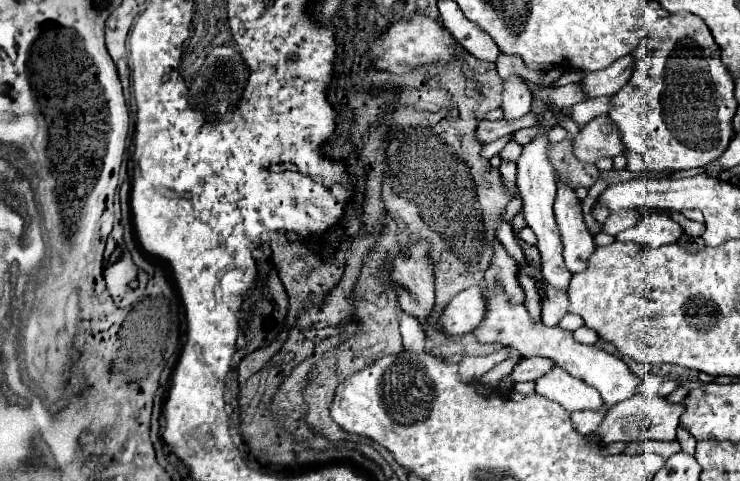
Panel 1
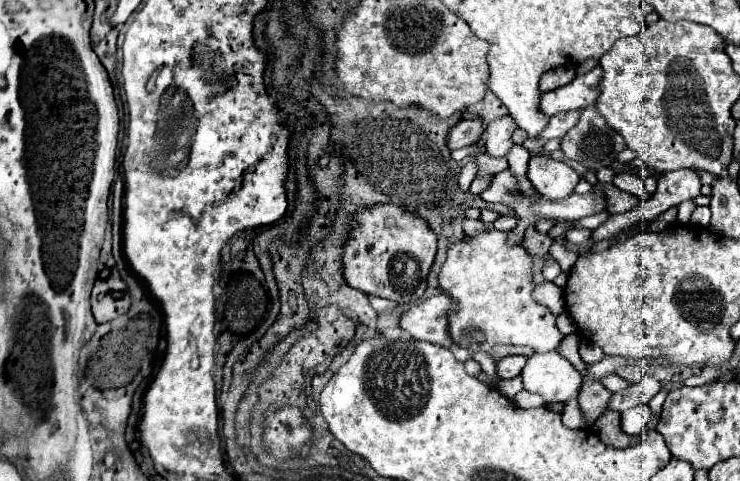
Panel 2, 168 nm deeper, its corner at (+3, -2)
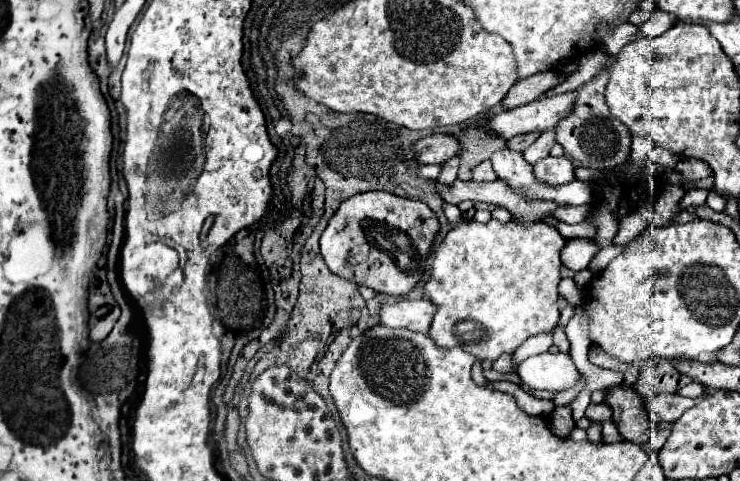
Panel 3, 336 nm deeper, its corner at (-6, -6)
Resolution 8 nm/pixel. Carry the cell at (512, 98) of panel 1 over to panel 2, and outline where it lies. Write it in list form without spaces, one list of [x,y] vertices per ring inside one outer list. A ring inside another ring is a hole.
[[[505,115],[497,121],[493,121],[487,127],[487,139],[485,139],[485,153],[491,157],[503,157],[507,159],[509,149],[513,147],[511,141],[511,133],[515,131],[515,121],[511,119],[511,115]]]

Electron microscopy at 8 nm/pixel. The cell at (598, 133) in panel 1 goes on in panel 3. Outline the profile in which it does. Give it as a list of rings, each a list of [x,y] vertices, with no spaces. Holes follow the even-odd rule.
[[[602,71],[598,77],[588,81],[578,89],[578,103],[570,117],[562,119],[556,125],[556,141],[566,149],[566,153],[572,155],[572,159],[580,161],[584,167],[594,169],[616,169],[630,157],[630,145],[632,135],[614,117],[610,117],[610,111],[606,109],[606,101],[602,97],[602,89],[606,87],[608,71]]]

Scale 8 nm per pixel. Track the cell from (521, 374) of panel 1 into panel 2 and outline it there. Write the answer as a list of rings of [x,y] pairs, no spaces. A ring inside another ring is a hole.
[[[509,355],[509,357],[499,359],[499,361],[495,363],[499,379],[513,379],[513,377],[517,377],[517,375],[521,373],[525,361],[527,361],[525,355]]]

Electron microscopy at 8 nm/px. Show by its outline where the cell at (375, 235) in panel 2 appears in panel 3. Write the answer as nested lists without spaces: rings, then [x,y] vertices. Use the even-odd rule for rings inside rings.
[[[384,191],[358,193],[346,199],[320,237],[320,253],[338,277],[366,285],[376,293],[406,297],[422,279],[440,223],[422,201],[402,199]]]

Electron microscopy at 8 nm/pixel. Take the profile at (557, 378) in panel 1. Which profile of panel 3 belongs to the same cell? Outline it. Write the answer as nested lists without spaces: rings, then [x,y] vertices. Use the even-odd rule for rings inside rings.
[[[540,353],[528,357],[518,365],[518,375],[530,389],[552,393],[572,389],[580,383],[580,373],[568,353]]]

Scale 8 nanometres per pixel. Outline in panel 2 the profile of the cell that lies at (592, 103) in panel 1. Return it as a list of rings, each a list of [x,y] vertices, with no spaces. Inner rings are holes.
[[[567,111],[567,113],[557,113],[549,119],[547,127],[535,137],[535,139],[527,139],[523,143],[523,147],[527,151],[535,151],[539,147],[543,147],[547,141],[555,139],[555,137],[563,137],[575,123],[577,123],[577,117],[579,117],[581,111]]]

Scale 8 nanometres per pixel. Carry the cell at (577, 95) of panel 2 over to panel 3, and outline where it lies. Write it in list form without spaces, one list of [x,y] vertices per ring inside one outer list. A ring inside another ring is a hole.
[[[576,91],[554,95],[554,97],[542,97],[532,103],[490,117],[486,127],[502,135],[504,139],[530,131],[542,133],[558,125],[564,117],[568,117],[574,109],[574,103],[576,103]]]

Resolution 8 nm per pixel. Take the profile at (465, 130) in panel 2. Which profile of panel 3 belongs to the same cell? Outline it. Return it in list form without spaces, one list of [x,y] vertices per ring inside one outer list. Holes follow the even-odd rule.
[[[436,133],[414,145],[420,163],[446,163],[460,153],[460,139],[448,133]]]

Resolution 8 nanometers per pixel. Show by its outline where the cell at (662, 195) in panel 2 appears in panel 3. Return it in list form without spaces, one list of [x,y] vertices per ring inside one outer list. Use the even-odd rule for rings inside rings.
[[[568,239],[560,251],[562,263],[572,271],[582,271],[600,251],[600,245],[594,239]]]

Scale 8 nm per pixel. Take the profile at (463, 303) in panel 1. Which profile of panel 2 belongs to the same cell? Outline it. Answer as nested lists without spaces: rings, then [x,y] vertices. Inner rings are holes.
[[[439,293],[435,297],[429,297],[421,303],[411,305],[407,311],[403,311],[401,319],[399,319],[399,327],[403,331],[407,331],[409,335],[413,335],[415,339],[449,347],[456,359],[465,363],[467,359],[471,358],[469,351],[455,345],[447,333],[449,307],[451,307],[451,301],[447,295]]]

